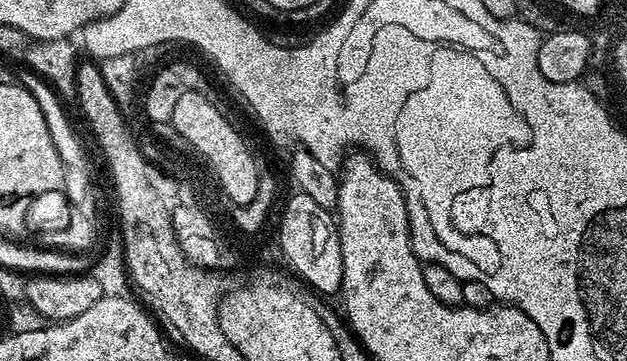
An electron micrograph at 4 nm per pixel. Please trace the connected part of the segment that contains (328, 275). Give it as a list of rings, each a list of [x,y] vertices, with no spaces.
[[[292,192],[280,214],[278,241],[283,261],[292,265],[293,272],[306,285],[313,286],[320,294],[335,295],[339,291],[342,276],[340,236],[336,233],[334,218],[329,211],[322,209],[310,196]]]

